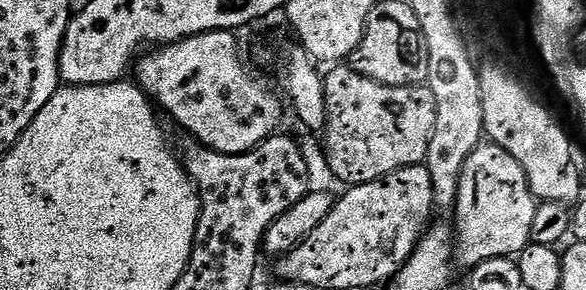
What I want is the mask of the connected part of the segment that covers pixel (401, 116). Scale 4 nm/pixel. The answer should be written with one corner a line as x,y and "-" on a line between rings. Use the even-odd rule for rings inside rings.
346,63
331,69
334,70
324,77
324,153
326,149
326,165
343,181
343,186
383,181
404,167
423,164
436,127
436,99
432,91
425,84
392,87
376,83

